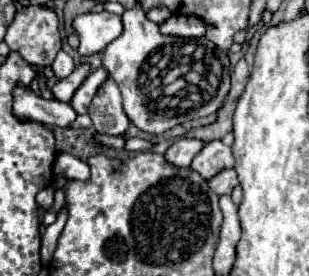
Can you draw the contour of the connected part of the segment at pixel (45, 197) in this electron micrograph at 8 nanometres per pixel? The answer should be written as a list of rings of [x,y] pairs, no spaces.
[[[47,187],[41,190],[36,196],[36,201],[44,210],[51,208],[54,201],[54,188]]]

